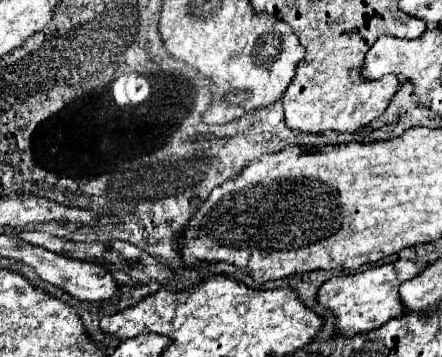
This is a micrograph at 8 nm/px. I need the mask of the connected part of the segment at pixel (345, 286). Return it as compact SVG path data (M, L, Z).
M398 260L394 264L374 266L356 274L340 274L326 280L316 292L316 300L320 306L328 308L336 320L336 332L342 336L364 334L374 328L384 326L390 318L396 318L404 312L398 286L420 272L420 266L410 260Z

